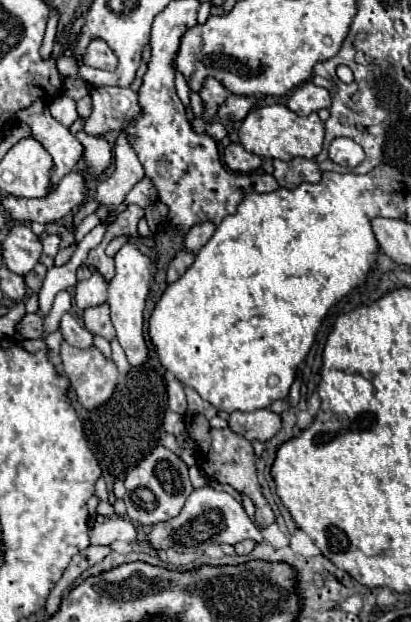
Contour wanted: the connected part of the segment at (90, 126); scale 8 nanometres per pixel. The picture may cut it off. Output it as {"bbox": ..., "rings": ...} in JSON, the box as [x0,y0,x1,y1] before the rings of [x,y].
{"bbox":[84,86,140,136],"rings":[[[104,86],[92,88],[92,114],[84,120],[84,132],[102,136],[110,130],[122,130],[140,114],[138,94],[130,88]]]}

